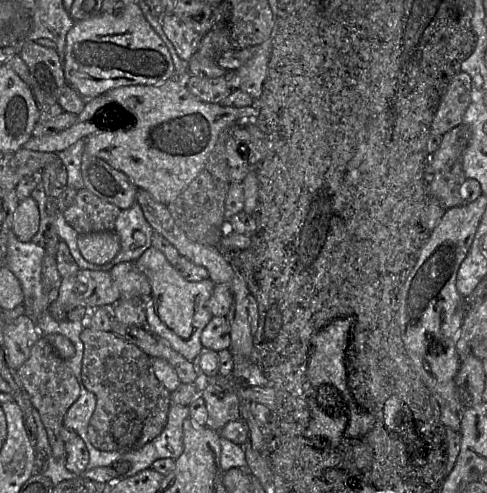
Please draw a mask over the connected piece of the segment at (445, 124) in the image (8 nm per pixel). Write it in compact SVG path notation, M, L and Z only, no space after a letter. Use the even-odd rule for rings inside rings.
M459 72L451 80L432 123L433 135L444 135L463 123L465 112L471 103L471 76Z

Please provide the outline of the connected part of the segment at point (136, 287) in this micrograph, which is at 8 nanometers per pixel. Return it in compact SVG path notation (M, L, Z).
M122 262L110 270L113 283L120 292L120 299L150 295L151 286L147 277L138 270L135 262Z

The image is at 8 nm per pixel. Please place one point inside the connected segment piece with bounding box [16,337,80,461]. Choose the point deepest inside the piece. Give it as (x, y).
(52, 387)

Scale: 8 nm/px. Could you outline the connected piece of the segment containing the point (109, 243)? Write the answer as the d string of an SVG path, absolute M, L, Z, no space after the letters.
M115 231L79 235L77 247L89 263L103 265L110 262L120 250L120 238Z

